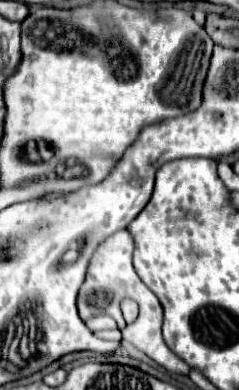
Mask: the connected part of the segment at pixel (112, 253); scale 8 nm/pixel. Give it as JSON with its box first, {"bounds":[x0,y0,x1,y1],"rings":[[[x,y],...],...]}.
{"bounds":[77,231,189,373],"rings":[[[117,231],[115,235],[111,235],[109,239],[105,239],[99,249],[95,251],[91,263],[89,263],[89,271],[87,271],[87,279],[79,291],[77,297],[77,309],[81,319],[89,319],[95,315],[119,315],[119,303],[123,299],[133,299],[139,303],[141,309],[141,317],[147,319],[149,323],[149,357],[159,363],[161,367],[165,367],[171,373],[189,373],[189,365],[179,359],[175,353],[169,351],[169,347],[165,345],[163,337],[161,337],[161,321],[163,321],[163,309],[159,299],[155,297],[155,293],[139,279],[139,275],[133,269],[133,251],[135,251],[135,241],[131,237],[131,233],[125,231]]]}

